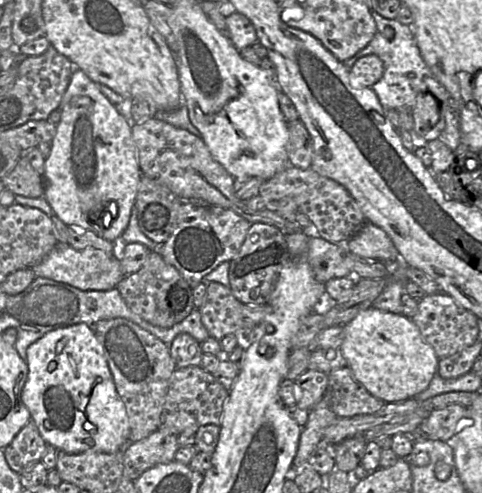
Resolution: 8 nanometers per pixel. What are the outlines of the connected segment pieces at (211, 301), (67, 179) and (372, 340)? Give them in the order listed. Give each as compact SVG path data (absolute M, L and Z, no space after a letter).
M209 282L205 301L199 309L201 320L211 337L218 340L235 334L242 327L242 308L231 288L219 282Z
M76 68L63 95L61 120L44 164L44 195L56 215L68 227L89 230L116 245L127 228L142 176L138 150L132 138L132 122L125 119L81 69Z
M372 306L344 325L342 353L356 380L385 403L412 399L424 391L437 374L440 360L410 318Z

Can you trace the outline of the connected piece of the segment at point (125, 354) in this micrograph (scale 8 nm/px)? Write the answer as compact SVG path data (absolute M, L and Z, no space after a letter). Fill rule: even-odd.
M125 318L101 320L94 325L93 331L103 347L116 391L126 408L130 427L129 442L134 443L144 439L160 427L169 380L177 369L170 349L159 338Z

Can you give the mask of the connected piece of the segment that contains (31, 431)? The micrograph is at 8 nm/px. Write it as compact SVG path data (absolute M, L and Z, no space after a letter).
M30 420L3 451L9 467L21 474L30 464L42 460L47 445L35 422Z

